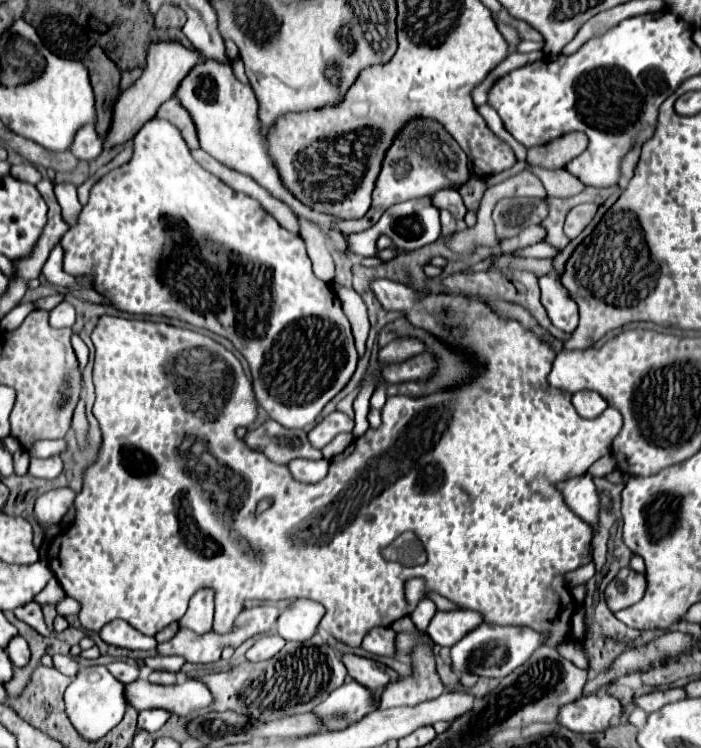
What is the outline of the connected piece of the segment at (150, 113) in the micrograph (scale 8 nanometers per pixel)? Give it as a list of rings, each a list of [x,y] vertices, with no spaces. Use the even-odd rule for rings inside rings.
[[[159,42],[155,46],[151,44],[149,54],[147,54],[147,68],[143,70],[141,78],[131,88],[121,92],[115,104],[113,128],[109,130],[103,146],[109,148],[109,146],[131,140],[141,130],[141,126],[155,116],[157,108],[175,96],[177,88],[181,86],[181,80],[187,76],[187,72],[191,72],[197,66],[199,60],[201,60],[201,54],[197,50],[187,50],[179,42]]]

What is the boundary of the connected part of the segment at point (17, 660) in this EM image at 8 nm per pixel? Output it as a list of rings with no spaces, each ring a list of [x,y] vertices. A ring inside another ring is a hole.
[[[15,636],[9,646],[7,646],[7,656],[11,658],[11,662],[17,666],[17,668],[23,668],[23,664],[29,664],[29,646],[27,642],[21,638],[21,636]]]

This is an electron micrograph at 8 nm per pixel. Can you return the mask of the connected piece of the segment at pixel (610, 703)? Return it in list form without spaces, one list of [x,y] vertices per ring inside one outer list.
[[[593,694],[581,696],[575,702],[565,704],[559,710],[557,722],[571,732],[601,732],[609,728],[611,720],[621,716],[623,708],[617,698],[603,696],[597,698]]]

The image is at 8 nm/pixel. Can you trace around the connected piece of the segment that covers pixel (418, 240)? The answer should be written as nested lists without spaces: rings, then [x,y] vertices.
[[[431,198],[395,204],[371,228],[373,240],[381,234],[387,234],[399,250],[423,248],[441,234],[439,210],[431,204]]]

